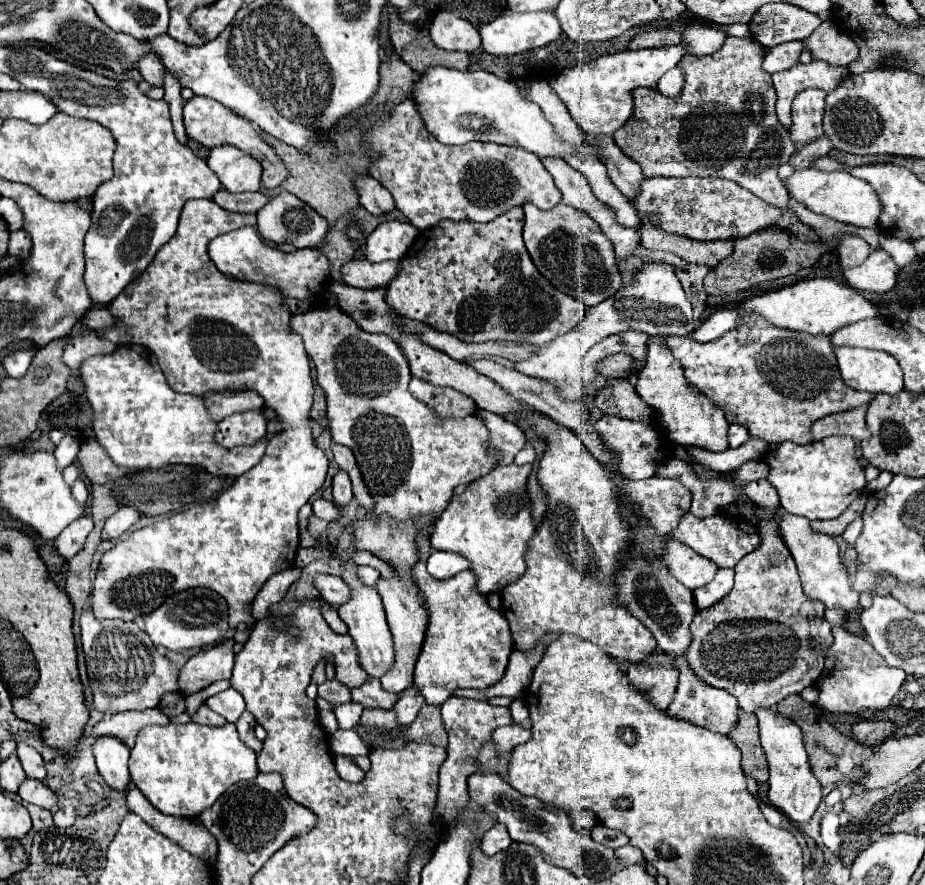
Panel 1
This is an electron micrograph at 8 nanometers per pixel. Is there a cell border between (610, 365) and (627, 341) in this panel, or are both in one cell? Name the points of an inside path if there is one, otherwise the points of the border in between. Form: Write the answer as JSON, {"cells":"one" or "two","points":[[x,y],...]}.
{"cells":"two","points":[[598,376],[597,364],[605,356],[629,354],[634,359],[634,368],[628,376],[625,376],[625,379]]}

